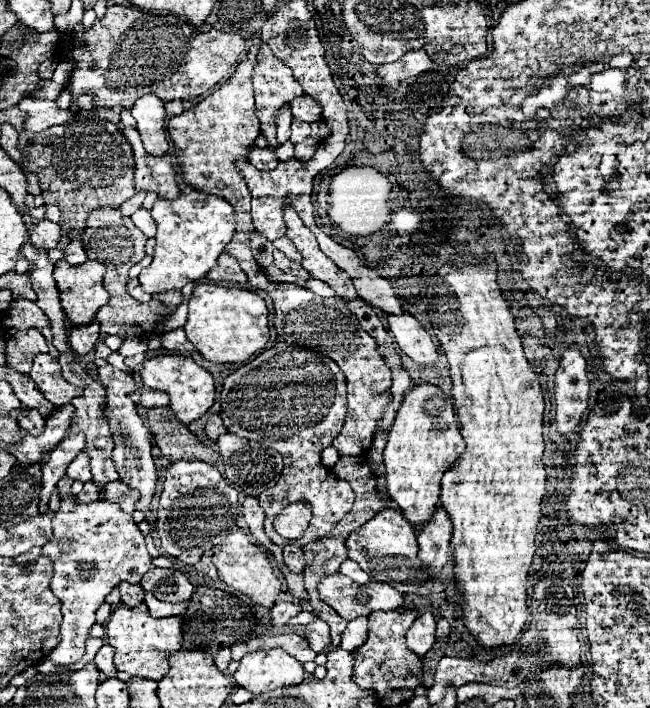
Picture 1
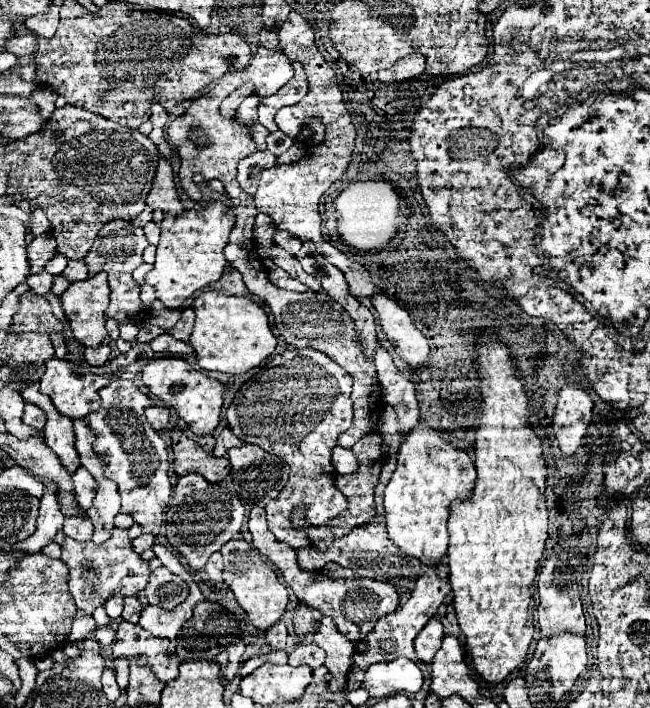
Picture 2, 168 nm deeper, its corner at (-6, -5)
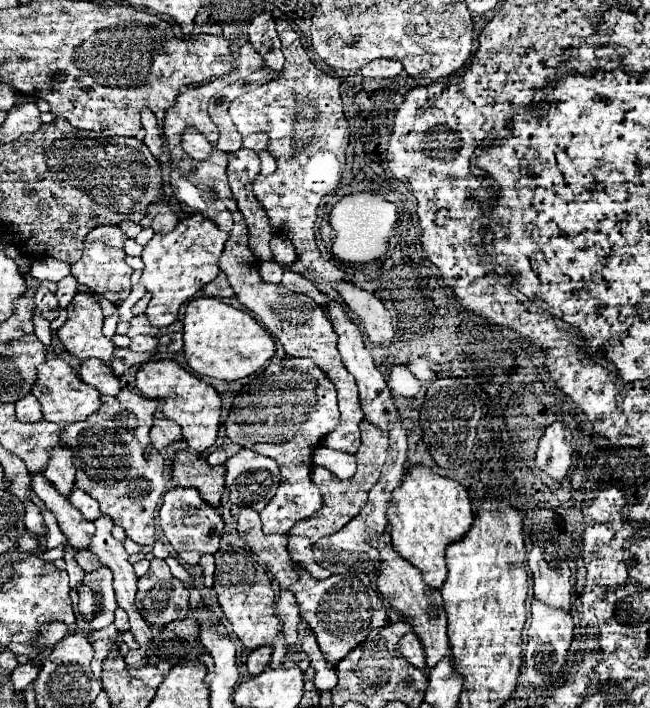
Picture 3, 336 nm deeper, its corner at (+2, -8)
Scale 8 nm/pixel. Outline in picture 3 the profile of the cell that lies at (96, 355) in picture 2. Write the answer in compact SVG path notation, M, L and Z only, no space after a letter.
M89 358L81 364L81 370L79 370L79 376L85 384L91 384L95 386L101 394L109 394L109 396L117 396L117 392L121 390L119 386L119 380L115 378L113 370L103 364L101 360L97 358Z

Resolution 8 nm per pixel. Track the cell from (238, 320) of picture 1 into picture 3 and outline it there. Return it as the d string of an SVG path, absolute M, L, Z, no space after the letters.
M193 298L183 320L185 360L199 374L219 380L241 380L257 372L275 354L273 338L253 320L251 314L237 310L217 298Z

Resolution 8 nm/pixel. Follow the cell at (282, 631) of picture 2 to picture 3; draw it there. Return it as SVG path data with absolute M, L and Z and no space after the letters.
M267 646L267 648L257 648L257 650L253 650L253 652L249 654L249 658L247 658L247 672L249 672L251 676L257 676L257 674L265 672L265 670L269 668L271 652L273 652L273 648L271 648L271 646Z

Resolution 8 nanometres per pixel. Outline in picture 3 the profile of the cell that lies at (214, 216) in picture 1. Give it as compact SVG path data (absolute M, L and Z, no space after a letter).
M193 214L181 220L169 234L155 234L151 242L143 248L141 260L145 264L141 274L141 284L153 294L147 308L149 324L155 328L165 328L175 322L181 304L191 300L205 284L219 274L219 256L227 242L227 234L219 230L205 216Z

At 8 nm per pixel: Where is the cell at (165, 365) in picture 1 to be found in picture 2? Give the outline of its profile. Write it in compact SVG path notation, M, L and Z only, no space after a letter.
M161 357L153 359L141 373L147 389L159 397L167 407L175 407L179 417L189 425L195 435L207 435L219 425L219 413L223 407L223 385L217 379L207 377L201 371L195 371L181 357Z

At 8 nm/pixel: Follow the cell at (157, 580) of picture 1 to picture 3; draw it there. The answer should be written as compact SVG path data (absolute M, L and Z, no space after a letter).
M151 562L151 570L139 578L135 604L149 624L163 626L187 618L189 590L171 574L165 562Z

